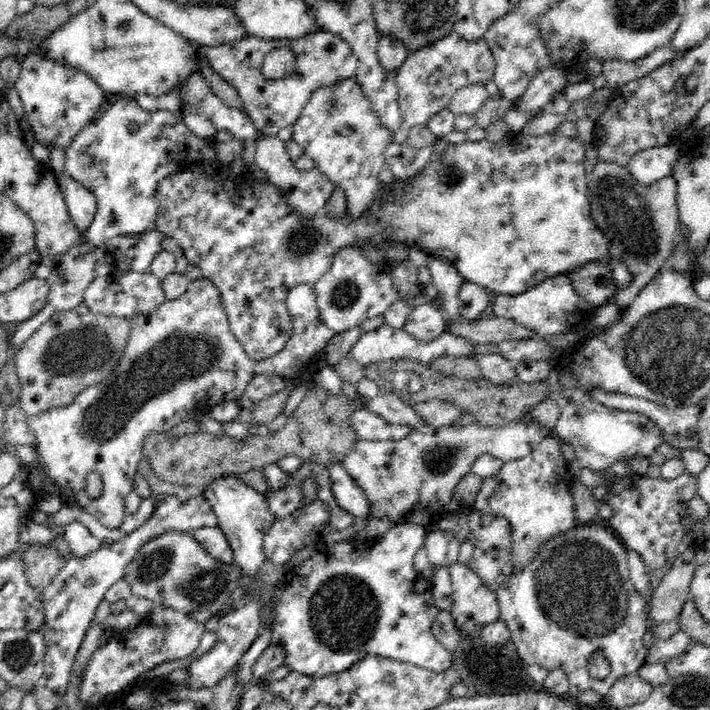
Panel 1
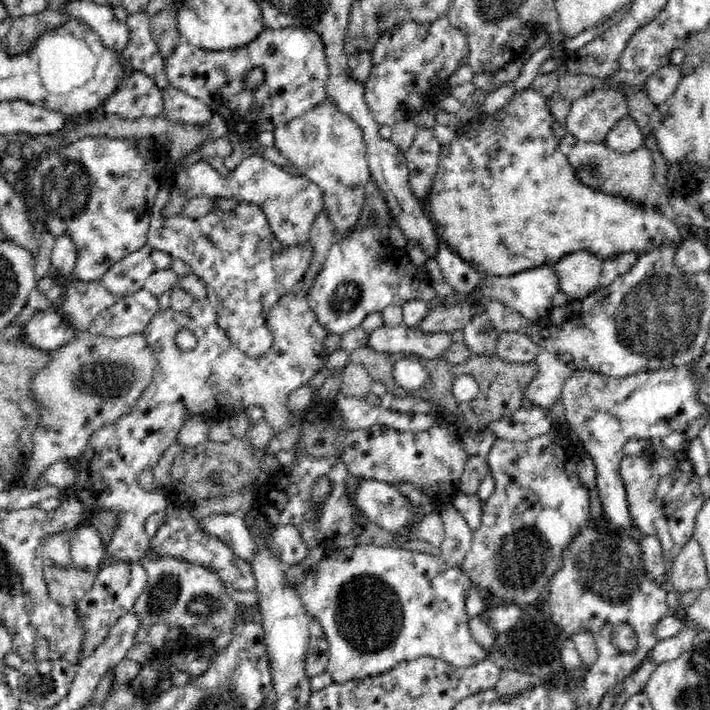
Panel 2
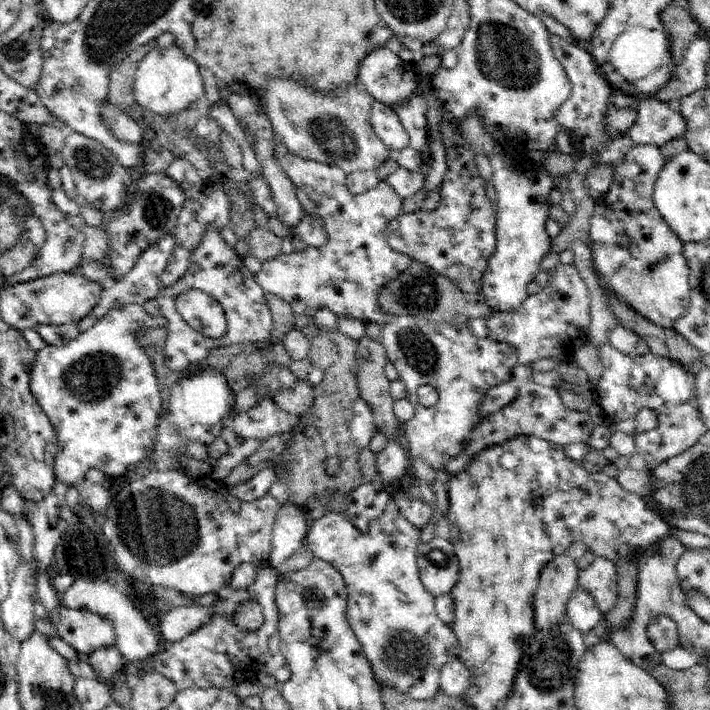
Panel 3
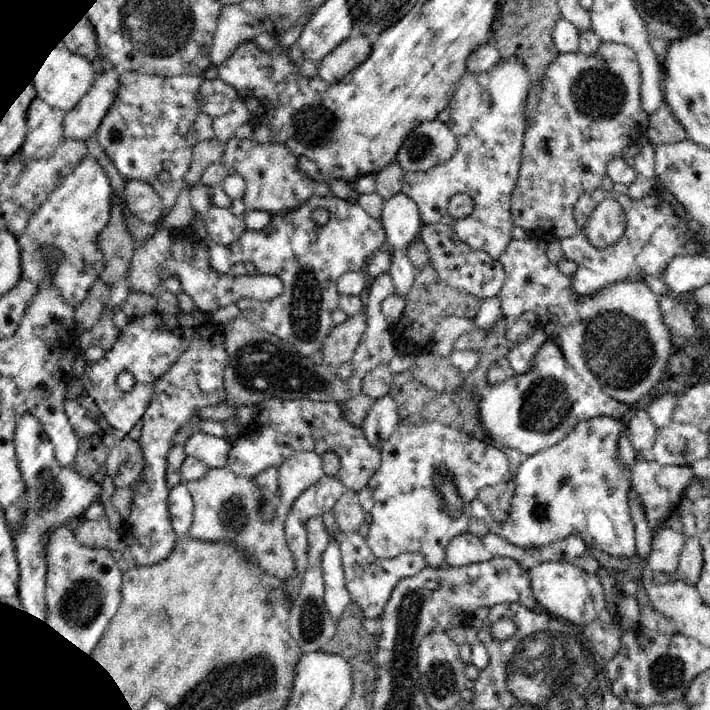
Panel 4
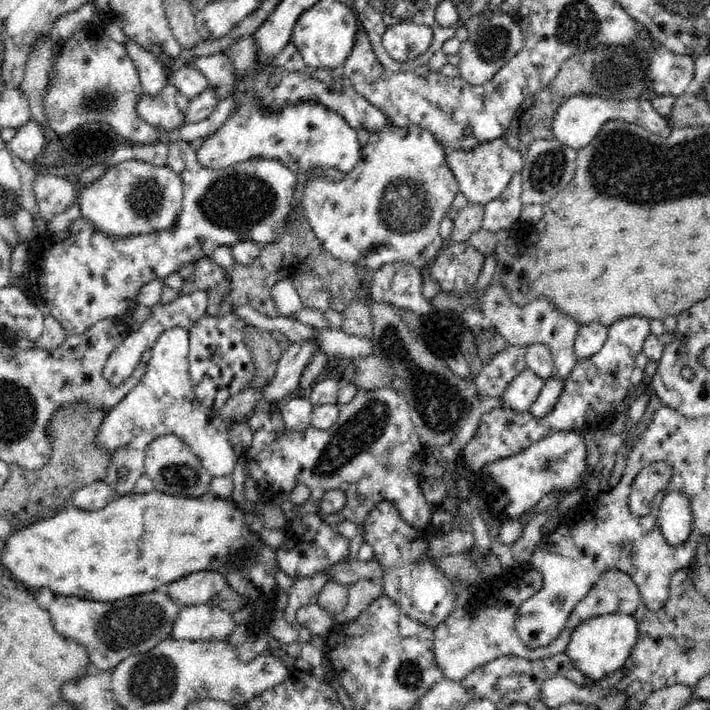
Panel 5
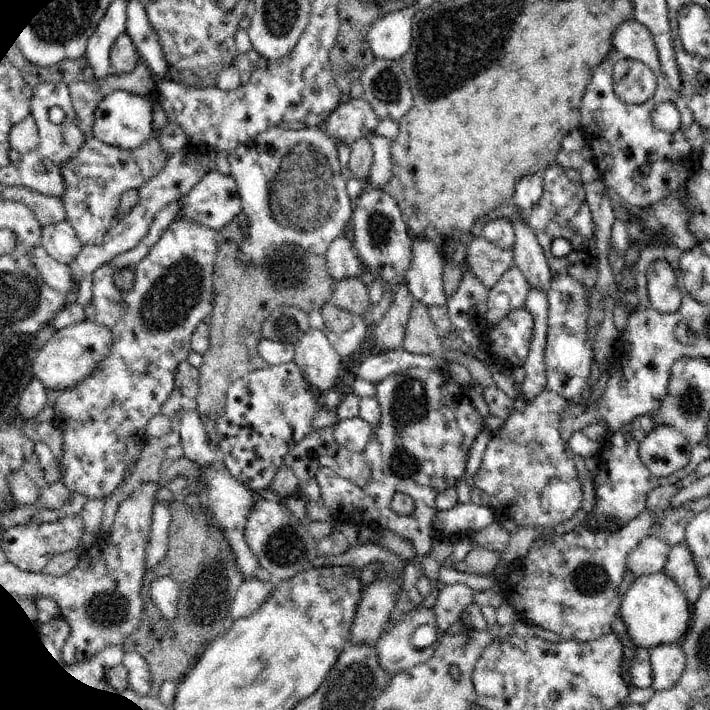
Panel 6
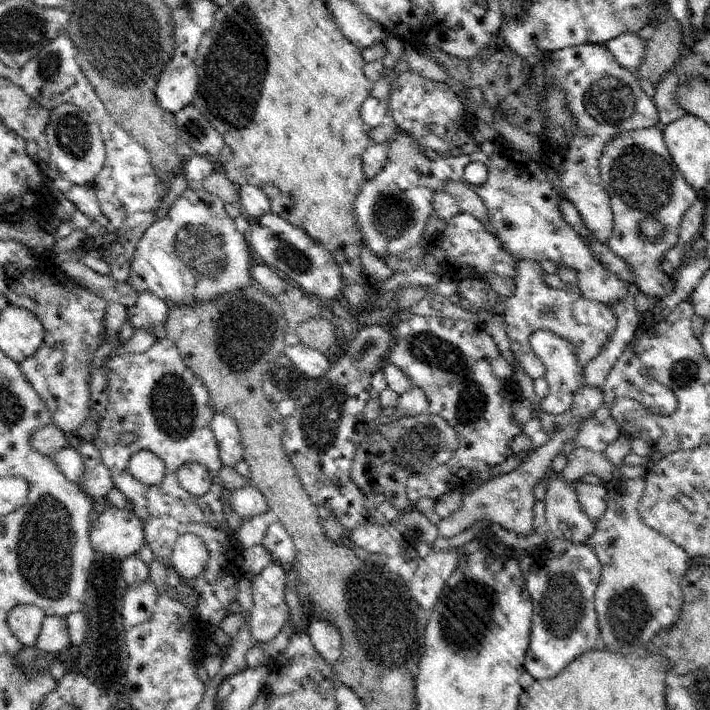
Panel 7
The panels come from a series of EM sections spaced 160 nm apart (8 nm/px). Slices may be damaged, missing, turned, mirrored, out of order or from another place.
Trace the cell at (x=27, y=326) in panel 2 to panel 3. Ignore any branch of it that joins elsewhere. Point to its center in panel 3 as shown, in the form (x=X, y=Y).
(x=386, y=78)

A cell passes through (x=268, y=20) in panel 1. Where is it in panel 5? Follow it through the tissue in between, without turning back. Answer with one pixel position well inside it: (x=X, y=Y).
(x=599, y=647)

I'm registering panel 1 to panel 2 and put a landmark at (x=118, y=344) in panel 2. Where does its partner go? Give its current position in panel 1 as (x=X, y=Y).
(x=120, y=321)

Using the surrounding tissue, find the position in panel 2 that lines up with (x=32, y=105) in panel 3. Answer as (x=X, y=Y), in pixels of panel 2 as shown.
(x=94, y=670)

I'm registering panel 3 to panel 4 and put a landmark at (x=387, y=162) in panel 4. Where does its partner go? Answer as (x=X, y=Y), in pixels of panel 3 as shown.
(x=453, y=524)

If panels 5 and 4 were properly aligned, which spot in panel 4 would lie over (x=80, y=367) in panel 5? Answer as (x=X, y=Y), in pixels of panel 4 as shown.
(x=565, y=177)

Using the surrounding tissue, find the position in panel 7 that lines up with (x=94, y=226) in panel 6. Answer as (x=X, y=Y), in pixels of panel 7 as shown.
(x=72, y=424)

